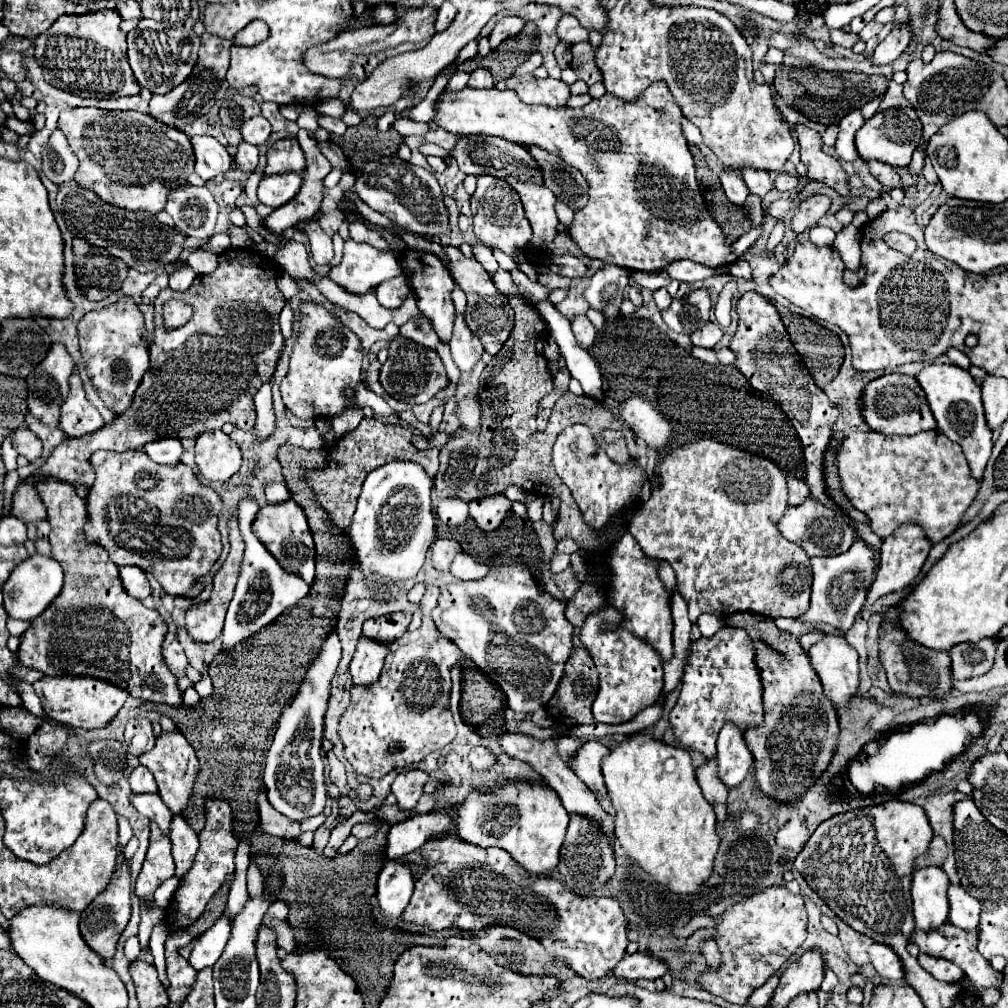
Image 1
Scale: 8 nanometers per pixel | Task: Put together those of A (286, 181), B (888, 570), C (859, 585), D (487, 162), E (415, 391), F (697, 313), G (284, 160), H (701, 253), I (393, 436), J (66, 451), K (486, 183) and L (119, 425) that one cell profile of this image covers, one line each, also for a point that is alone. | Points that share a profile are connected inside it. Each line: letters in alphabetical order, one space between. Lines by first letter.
A
B
C
D
E
F
G
H
I
J L
K

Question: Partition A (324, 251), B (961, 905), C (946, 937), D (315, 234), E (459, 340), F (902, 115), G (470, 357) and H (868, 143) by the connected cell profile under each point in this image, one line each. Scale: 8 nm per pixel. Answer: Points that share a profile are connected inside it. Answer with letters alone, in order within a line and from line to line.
A D
B
C
E G
F H

